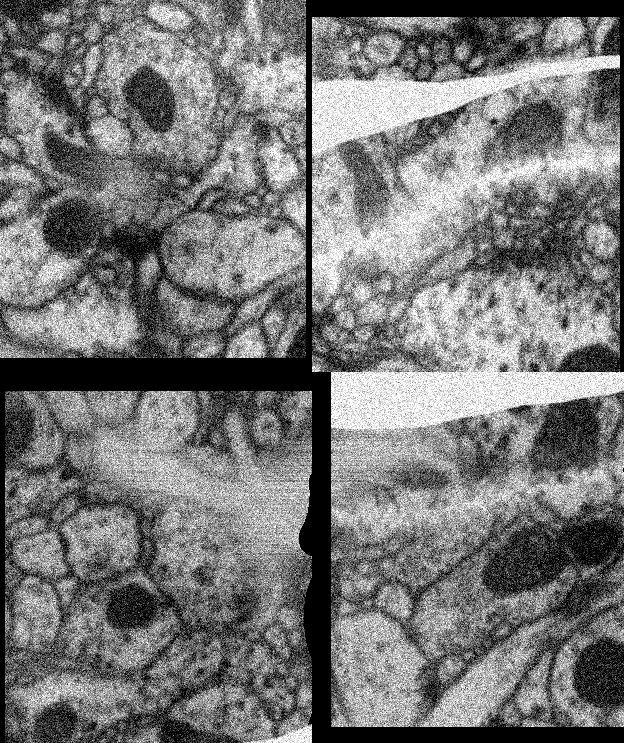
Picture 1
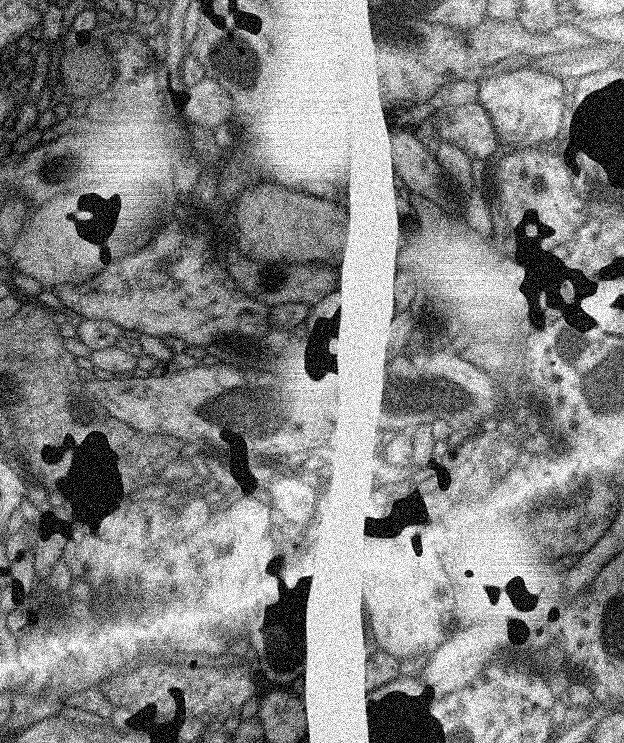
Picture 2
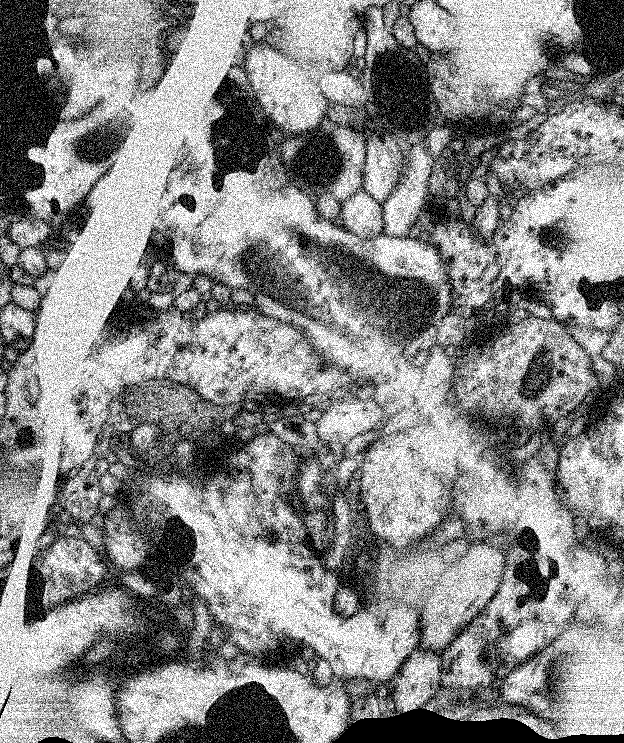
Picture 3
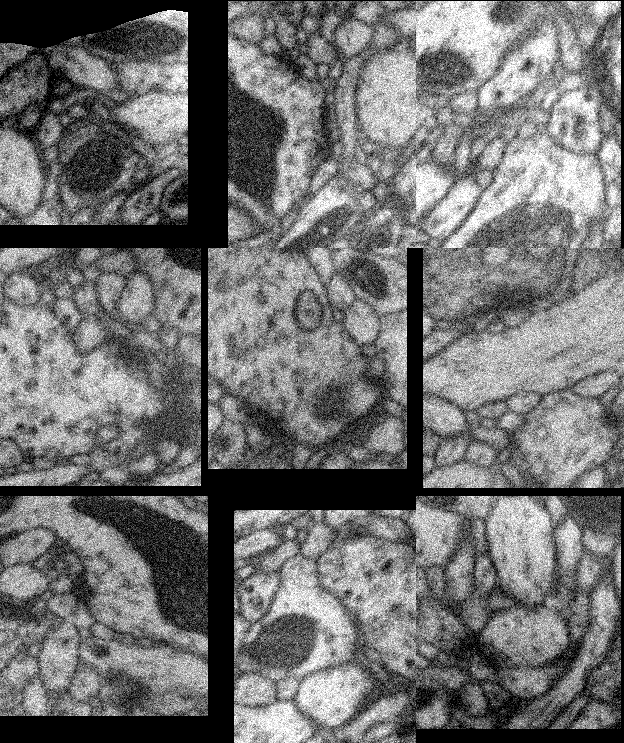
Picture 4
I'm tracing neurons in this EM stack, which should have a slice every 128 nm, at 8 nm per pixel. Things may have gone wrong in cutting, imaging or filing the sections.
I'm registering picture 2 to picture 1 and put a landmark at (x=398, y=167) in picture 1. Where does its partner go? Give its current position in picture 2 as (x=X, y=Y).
(x=114, y=395)

